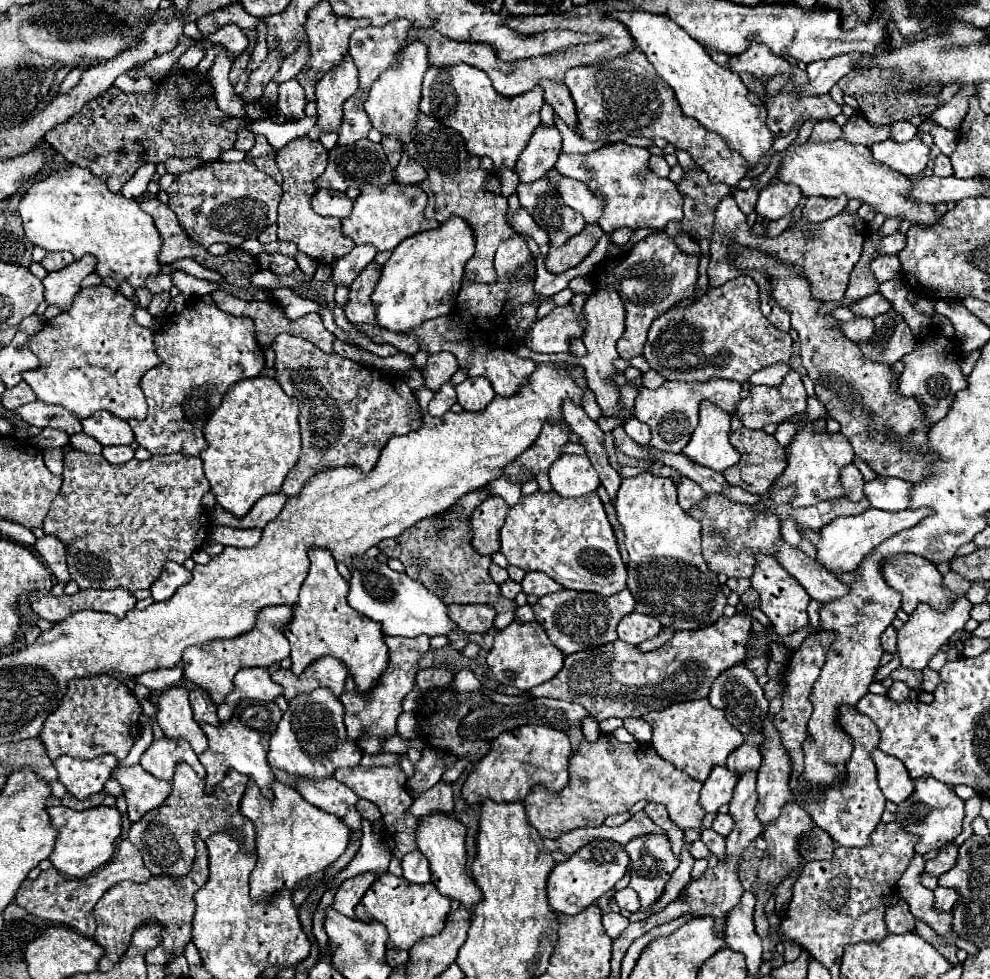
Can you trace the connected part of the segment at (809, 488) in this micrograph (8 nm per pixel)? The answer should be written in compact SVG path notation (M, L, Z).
M812 423L806 425L800 433L794 435L794 441L790 443L790 449L786 447L788 453L788 465L784 469L784 473L776 479L774 487L776 489L786 489L786 487L794 487L796 495L792 507L808 507L808 505L816 505L820 501L832 501L844 495L842 487L838 485L838 477L840 477L840 469L848 463L852 463L854 459L854 451L850 447L850 441L844 439L842 433L812 433Z

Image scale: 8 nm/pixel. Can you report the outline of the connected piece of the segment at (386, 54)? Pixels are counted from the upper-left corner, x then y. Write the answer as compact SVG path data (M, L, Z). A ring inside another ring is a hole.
M396 19L384 27L366 27L352 33L348 55L360 71L360 89L370 89L382 71L396 61L396 53L406 41L408 29L408 19Z

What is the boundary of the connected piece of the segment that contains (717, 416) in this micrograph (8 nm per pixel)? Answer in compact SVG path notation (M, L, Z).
M710 401L700 403L700 423L682 453L708 469L724 473L740 461L740 453L730 445L730 415Z

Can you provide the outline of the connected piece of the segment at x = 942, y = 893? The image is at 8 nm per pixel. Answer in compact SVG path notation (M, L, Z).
M946 887L934 889L934 907L938 907L938 911L952 911L956 899L958 899L958 893L952 889L946 889Z

